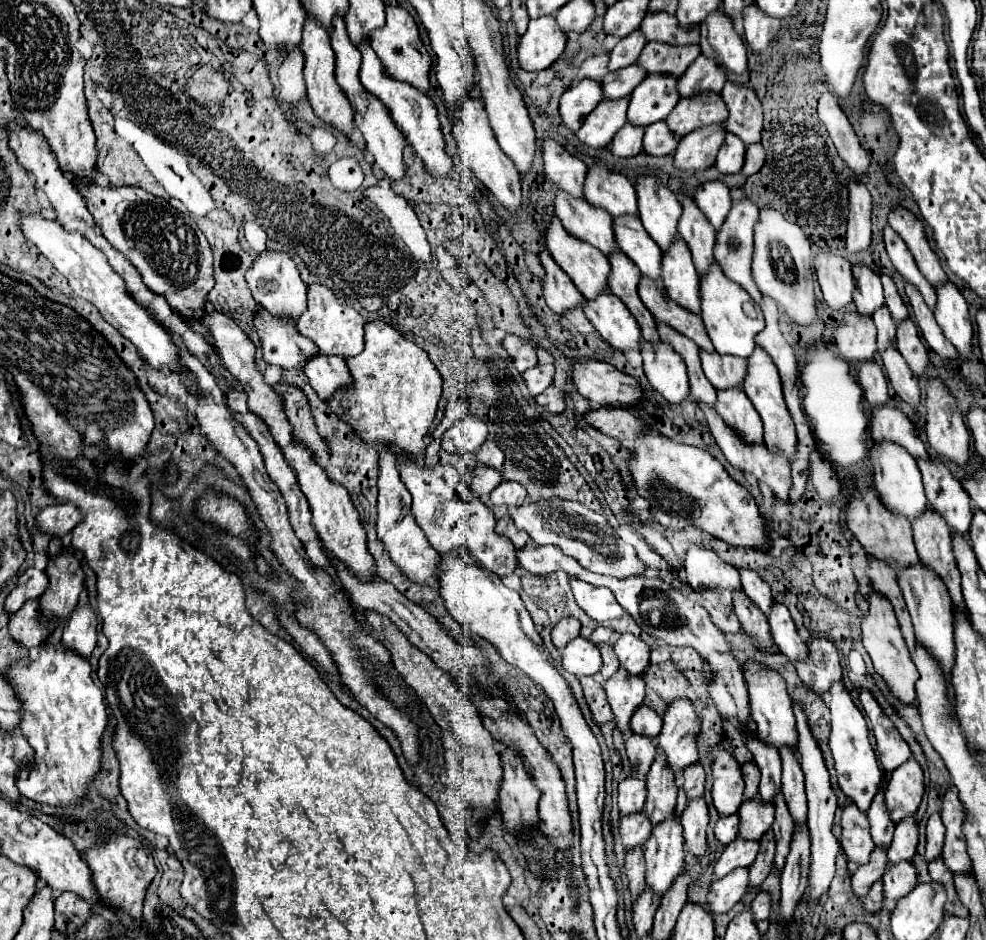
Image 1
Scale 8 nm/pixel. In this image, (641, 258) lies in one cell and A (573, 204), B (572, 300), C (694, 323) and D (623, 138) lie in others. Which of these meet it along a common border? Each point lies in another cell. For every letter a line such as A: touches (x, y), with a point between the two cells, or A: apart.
A: touches (613, 233)
B: apart
C: touches (649, 277)
D: apart

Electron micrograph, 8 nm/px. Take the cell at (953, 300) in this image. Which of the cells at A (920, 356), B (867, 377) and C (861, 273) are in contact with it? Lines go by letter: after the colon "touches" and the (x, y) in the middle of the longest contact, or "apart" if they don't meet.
A: apart
B: apart
C: apart

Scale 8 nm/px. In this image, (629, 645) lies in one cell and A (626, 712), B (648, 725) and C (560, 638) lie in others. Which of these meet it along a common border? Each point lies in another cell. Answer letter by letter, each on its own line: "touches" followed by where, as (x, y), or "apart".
A: touches (629, 671)
B: apart
C: apart

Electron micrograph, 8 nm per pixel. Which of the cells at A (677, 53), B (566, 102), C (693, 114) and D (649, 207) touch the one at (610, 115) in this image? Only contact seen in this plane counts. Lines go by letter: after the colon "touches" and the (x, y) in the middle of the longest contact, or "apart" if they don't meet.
A: apart
B: touches (588, 114)
C: apart
D: apart

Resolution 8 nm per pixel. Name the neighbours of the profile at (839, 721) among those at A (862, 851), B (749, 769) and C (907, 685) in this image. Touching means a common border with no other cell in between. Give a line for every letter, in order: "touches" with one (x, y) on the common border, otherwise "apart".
A: touches (857, 805)
B: apart
C: apart

